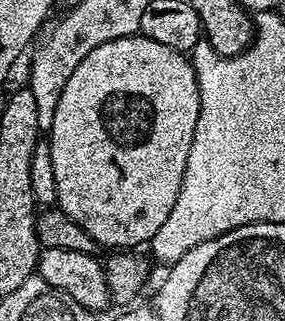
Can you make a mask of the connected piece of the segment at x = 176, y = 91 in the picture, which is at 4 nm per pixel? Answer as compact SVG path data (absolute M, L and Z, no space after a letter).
M132 33L121 37L117 41L105 41L105 45L97 45L77 69L73 69L69 81L65 81L65 89L61 89L61 102L57 105L57 113L53 113L53 129L49 133L51 145L51 160L53 174L57 176L57 207L58 210L69 213L89 237L100 248L135 249L138 243L150 244L152 237L165 225L165 217L173 213L173 205L177 201L177 193L185 177L185 165L189 161L189 145L193 145L193 133L197 129L199 116L199 86L195 76L192 60L184 52L169 49L169 45L161 45L149 37Z

